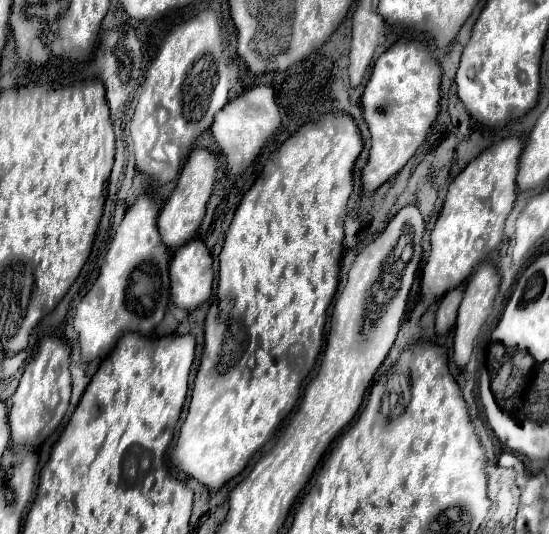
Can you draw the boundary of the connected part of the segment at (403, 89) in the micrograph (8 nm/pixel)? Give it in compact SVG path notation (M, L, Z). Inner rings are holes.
M397 41L373 65L371 81L361 95L363 117L371 133L369 163L363 169L365 195L381 187L415 155L439 111L441 67L421 41Z

